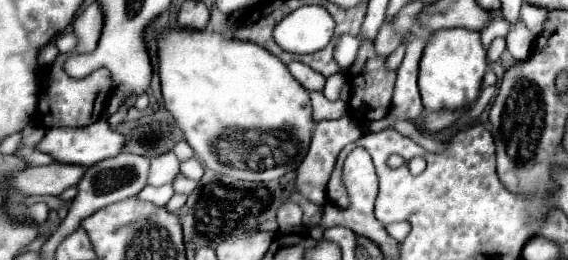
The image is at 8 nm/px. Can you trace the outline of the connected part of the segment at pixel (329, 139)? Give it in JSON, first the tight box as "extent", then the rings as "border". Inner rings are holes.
{"extent":[297,117,363,205],"border":[[[341,117],[341,119],[335,119],[335,121],[321,121],[317,123],[315,127],[315,135],[311,139],[311,147],[309,147],[309,153],[305,155],[299,171],[297,171],[297,187],[299,191],[309,199],[318,205],[323,205],[326,201],[326,187],[329,177],[331,177],[331,171],[335,167],[335,161],[337,161],[337,155],[339,151],[357,141],[361,137],[363,129],[361,125],[353,119],[353,117]]]}

